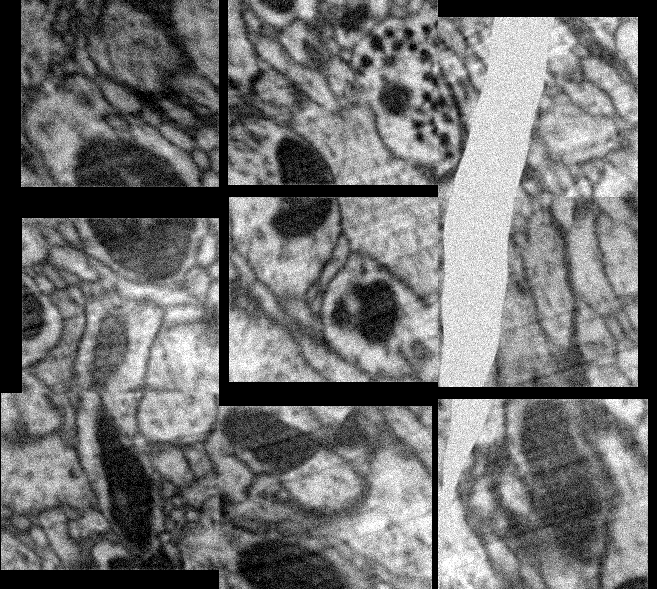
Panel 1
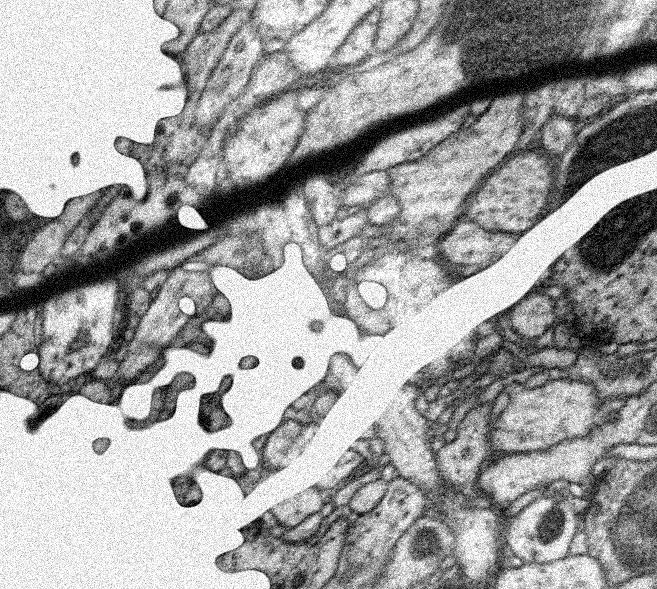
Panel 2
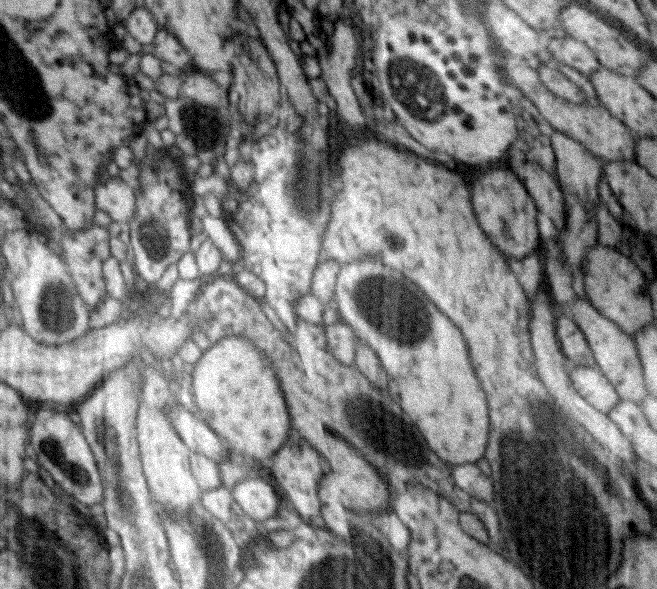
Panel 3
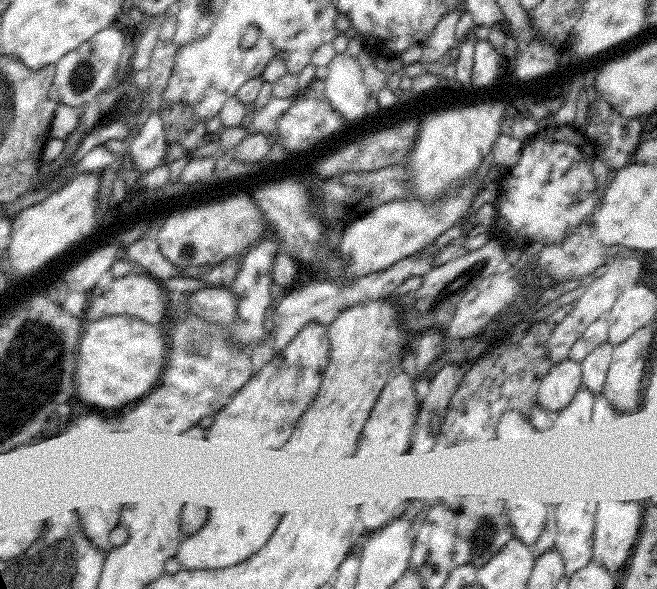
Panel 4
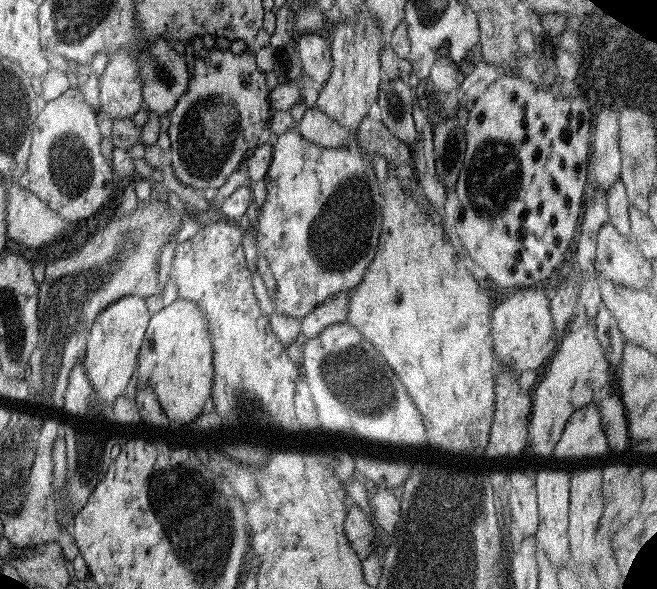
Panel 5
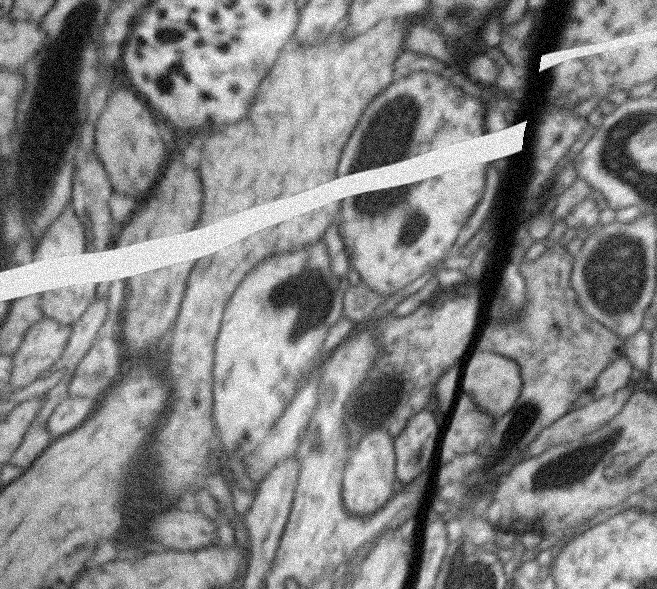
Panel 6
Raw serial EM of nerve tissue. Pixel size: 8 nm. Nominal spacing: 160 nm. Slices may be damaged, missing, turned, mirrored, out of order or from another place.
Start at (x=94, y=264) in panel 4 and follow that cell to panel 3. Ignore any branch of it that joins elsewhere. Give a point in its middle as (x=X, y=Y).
(x=257, y=498)

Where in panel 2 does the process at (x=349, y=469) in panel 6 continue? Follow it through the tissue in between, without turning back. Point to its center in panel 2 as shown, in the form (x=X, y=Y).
(x=505, y=204)

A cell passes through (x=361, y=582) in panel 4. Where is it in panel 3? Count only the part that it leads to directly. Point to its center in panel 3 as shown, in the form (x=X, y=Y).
(x=616, y=353)

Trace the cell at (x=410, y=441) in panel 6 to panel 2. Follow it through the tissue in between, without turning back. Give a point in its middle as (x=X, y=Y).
(x=467, y=244)

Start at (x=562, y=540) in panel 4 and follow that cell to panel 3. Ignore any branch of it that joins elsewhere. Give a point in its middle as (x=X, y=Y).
(x=626, y=99)

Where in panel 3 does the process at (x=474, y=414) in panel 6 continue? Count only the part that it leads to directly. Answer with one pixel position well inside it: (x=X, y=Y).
(x=233, y=390)

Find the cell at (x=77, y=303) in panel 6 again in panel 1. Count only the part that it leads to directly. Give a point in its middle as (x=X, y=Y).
(x=631, y=274)

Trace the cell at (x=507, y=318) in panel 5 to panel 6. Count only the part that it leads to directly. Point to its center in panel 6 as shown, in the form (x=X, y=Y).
(x=129, y=148)

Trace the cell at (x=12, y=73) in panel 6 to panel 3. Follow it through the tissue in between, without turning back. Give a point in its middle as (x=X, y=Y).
(x=608, y=139)

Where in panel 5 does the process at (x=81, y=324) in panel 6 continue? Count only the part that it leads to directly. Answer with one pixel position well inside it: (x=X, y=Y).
(x=580, y=369)

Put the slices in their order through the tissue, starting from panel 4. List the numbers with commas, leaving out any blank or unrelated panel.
4, 2, 3, 5, 1, 6

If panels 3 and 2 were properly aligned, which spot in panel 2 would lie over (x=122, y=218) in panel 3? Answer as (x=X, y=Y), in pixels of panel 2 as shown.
(x=308, y=512)

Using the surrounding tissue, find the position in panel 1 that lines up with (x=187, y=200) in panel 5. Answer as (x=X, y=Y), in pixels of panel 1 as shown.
(x=150, y=305)

